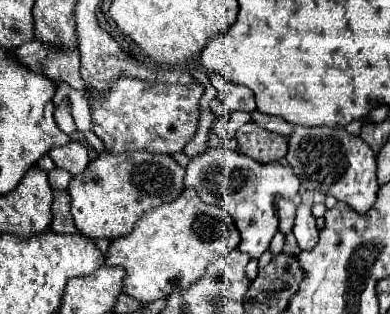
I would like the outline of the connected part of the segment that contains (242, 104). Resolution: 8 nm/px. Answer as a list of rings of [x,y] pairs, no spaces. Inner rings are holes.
[[[210,74],[210,82],[216,88],[216,98],[226,106],[228,112],[236,112],[236,110],[254,112],[256,110],[254,94],[250,92],[250,88],[232,84],[220,74]]]

